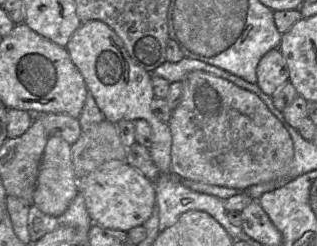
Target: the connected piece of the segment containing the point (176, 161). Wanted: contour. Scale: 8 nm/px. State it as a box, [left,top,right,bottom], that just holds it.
[168,71,294,189]

